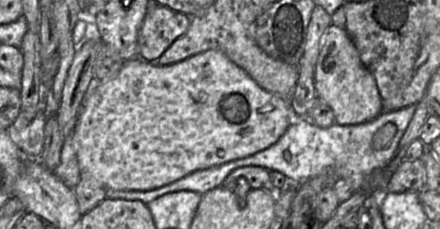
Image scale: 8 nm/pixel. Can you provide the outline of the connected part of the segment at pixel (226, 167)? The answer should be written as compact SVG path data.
M411 105L396 111L382 112L377 118L366 123L357 125L334 123L327 128L321 128L307 118L295 116L295 120L282 137L263 151L222 165L192 172L175 182L149 191L106 189L106 198L136 200L147 205L160 196L177 191L192 191L203 196L206 192L220 187L230 172L245 166L260 166L268 171L281 172L292 184L301 184L333 169L340 179L351 180L353 190L357 191L375 169L387 165L395 156L415 109L416 106Z

